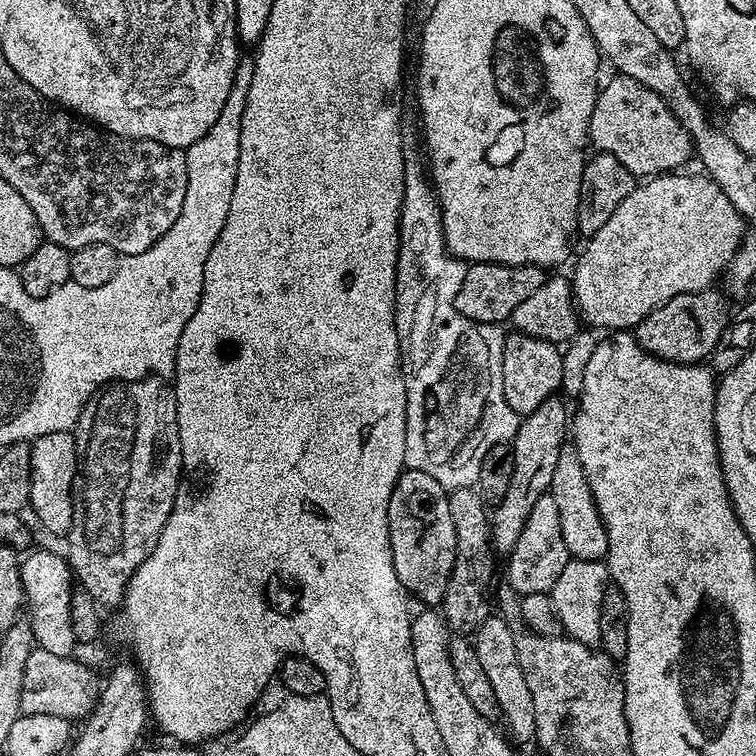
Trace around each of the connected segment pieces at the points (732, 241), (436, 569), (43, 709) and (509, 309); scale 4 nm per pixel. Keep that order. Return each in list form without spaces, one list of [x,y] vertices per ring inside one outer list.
[[[661,174],[637,183],[632,192],[626,194],[626,198],[622,198],[622,202],[618,202],[618,210],[614,210],[614,214],[610,214],[610,222],[606,222],[606,226],[602,226],[602,230],[598,230],[593,236],[587,237],[585,244],[588,245],[585,246],[584,253],[576,260],[576,269],[570,273],[572,296],[576,300],[576,311],[585,325],[605,330],[635,329],[636,325],[642,322],[642,318],[646,318],[646,314],[650,314],[658,306],[670,302],[670,298],[674,298],[678,294],[690,294],[691,292],[711,289],[713,287],[712,279],[715,276],[717,279],[734,258],[734,254],[738,251],[746,236],[746,233],[744,233],[744,227],[746,227],[744,217],[738,214],[738,210],[734,210],[730,198],[726,198],[726,194],[722,194],[720,187],[708,179],[707,175],[680,175],[684,174]]]
[[[408,468],[401,472],[390,494],[388,511],[390,550],[394,558],[394,574],[408,591],[409,597],[421,600],[421,605],[436,606],[446,594],[446,582],[454,566],[456,539],[454,521],[450,518],[448,492],[430,474]]]
[[[33,647],[30,658],[26,658],[26,670],[22,674],[21,713],[25,716],[50,714],[69,722],[87,717],[95,708],[102,687],[101,681],[83,664],[72,656],[50,654],[50,650]]]
[[[468,264],[466,278],[462,278],[462,286],[458,286],[456,309],[458,314],[470,318],[476,324],[503,325],[511,317],[518,305],[526,302],[538,286],[546,279],[545,269],[533,264]]]

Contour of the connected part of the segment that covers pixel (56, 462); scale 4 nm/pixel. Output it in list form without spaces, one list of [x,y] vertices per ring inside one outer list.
[[[55,432],[37,436],[30,444],[30,512],[52,536],[67,537],[74,506],[72,498],[78,475],[78,440],[72,432]]]

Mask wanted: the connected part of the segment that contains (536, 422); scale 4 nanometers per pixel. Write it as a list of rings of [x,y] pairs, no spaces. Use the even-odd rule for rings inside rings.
[[[560,398],[542,402],[538,410],[523,417],[517,423],[516,436],[510,441],[514,454],[514,474],[510,478],[510,487],[506,498],[495,505],[490,512],[492,546],[497,553],[509,554],[515,548],[523,527],[538,498],[550,492],[554,478],[554,466],[558,466],[558,454],[566,447],[566,433],[570,428],[570,408]]]

